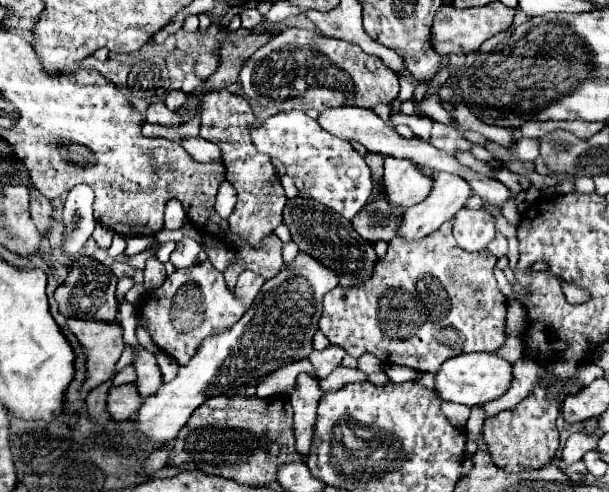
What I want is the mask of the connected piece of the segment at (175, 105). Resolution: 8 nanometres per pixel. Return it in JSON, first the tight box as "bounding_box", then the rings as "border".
{"bounding_box":[165,89,187,111],"border":[[[171,89],[171,91],[167,91],[167,97],[165,97],[165,105],[167,105],[167,109],[175,111],[175,109],[179,109],[179,105],[181,105],[181,103],[185,103],[185,99],[187,99],[187,93]]]}

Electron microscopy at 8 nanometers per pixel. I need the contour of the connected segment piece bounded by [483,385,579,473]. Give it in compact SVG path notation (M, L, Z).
M577 385L565 387L561 397L551 399L543 387L537 387L527 399L523 399L515 409L501 411L491 419L485 419L483 427L483 441L489 445L489 453L495 459L495 465L519 473L523 469L537 469L551 461L555 451L559 449L559 433L555 427L557 413L561 409L563 395L579 391Z

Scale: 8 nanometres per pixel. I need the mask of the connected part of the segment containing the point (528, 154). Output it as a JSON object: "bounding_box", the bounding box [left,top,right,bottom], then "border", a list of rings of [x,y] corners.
{"bounding_box":[507,139,539,161],"border":[[[517,139],[507,151],[521,161],[535,161],[539,157],[539,139]]]}

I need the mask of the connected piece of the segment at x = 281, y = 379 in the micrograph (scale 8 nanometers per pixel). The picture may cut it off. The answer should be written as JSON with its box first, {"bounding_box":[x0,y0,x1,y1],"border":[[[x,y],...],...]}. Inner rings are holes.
{"bounding_box":[255,359,315,397],"border":[[[303,359],[301,363],[281,367],[279,371],[273,371],[271,375],[261,377],[257,381],[257,387],[255,387],[257,395],[259,397],[273,397],[273,395],[279,395],[279,393],[289,393],[293,389],[293,383],[295,383],[299,371],[309,371],[309,373],[315,375],[315,371],[311,369],[311,363],[307,359]]]}

